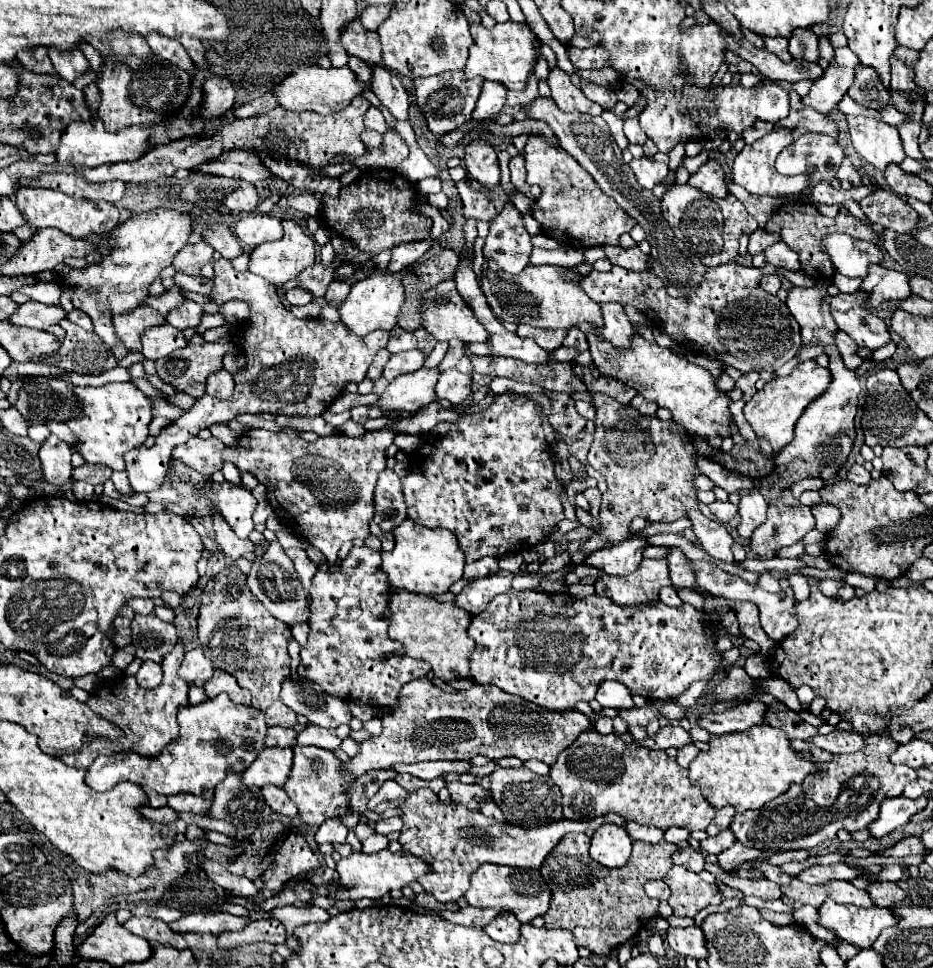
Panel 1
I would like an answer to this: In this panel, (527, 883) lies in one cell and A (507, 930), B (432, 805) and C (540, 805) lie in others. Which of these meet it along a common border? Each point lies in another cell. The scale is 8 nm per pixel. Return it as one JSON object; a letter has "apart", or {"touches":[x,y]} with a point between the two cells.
{"A":{"touches":[513,915]},"B":{"touches":[496,864]},"C":"apart"}

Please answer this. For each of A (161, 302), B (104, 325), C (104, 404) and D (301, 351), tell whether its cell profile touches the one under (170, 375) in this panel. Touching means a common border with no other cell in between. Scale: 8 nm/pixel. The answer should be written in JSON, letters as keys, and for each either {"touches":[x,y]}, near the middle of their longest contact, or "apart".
{"A":"apart","B":"apart","C":"apart","D":{"touches":[233,342]}}

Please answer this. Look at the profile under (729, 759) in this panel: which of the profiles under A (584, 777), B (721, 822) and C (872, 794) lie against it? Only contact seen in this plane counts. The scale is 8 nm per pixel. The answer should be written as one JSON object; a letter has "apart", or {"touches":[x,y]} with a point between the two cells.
{"A":{"touches":[700,790]},"B":{"touches":[728,805]},"C":{"touches":[790,785]}}

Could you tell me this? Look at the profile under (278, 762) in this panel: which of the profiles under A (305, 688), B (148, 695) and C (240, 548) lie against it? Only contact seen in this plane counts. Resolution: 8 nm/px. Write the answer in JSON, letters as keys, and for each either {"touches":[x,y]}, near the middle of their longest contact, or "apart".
{"A":"apart","B":"apart","C":"apart"}

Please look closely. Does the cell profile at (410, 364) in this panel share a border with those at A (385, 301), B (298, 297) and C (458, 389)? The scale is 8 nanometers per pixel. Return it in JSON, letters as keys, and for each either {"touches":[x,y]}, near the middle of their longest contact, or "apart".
{"A":"apart","B":"apart","C":"apart"}

